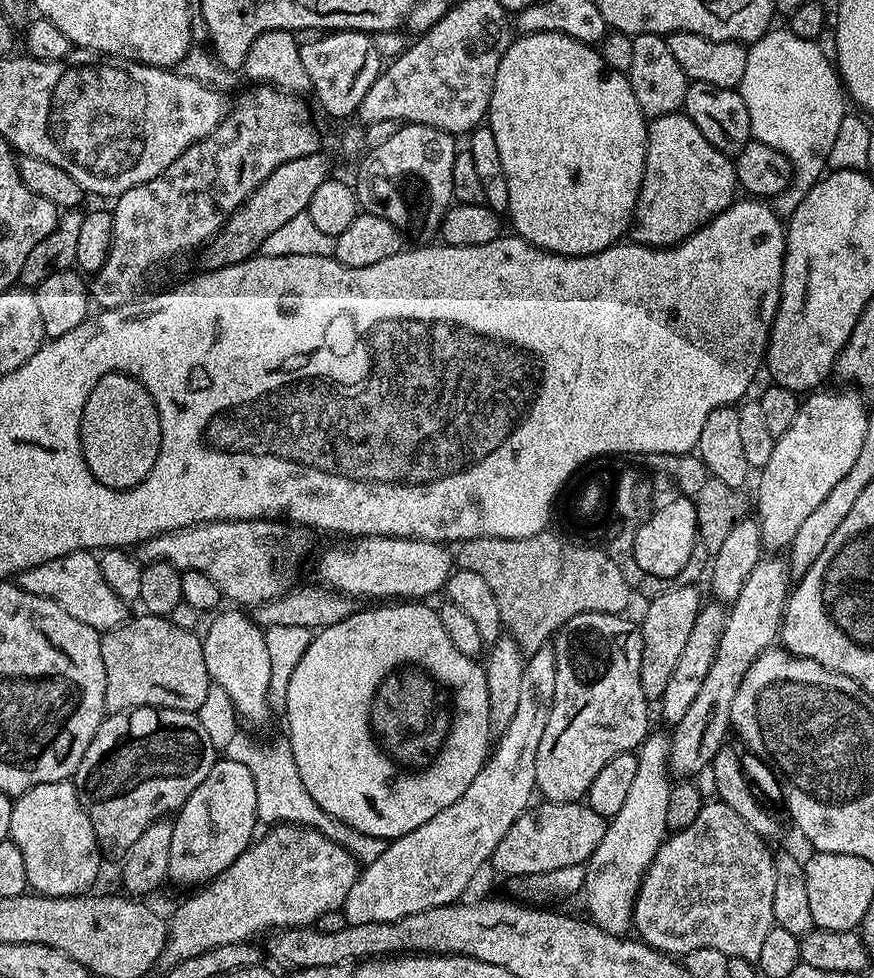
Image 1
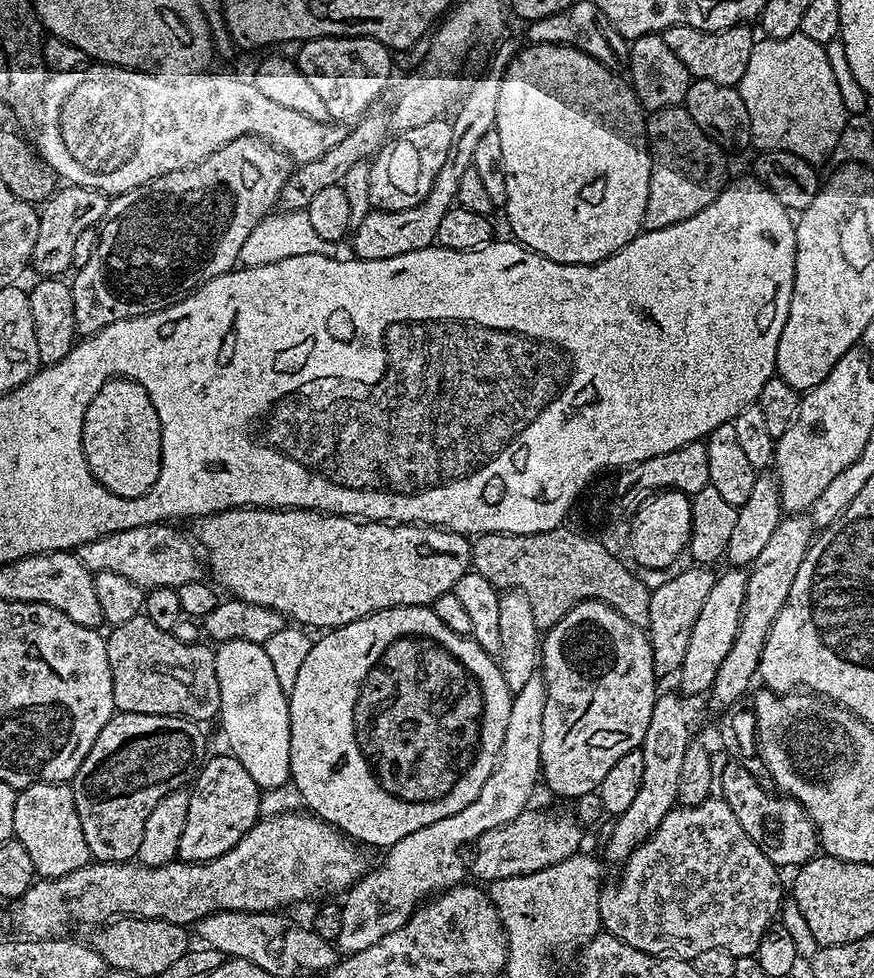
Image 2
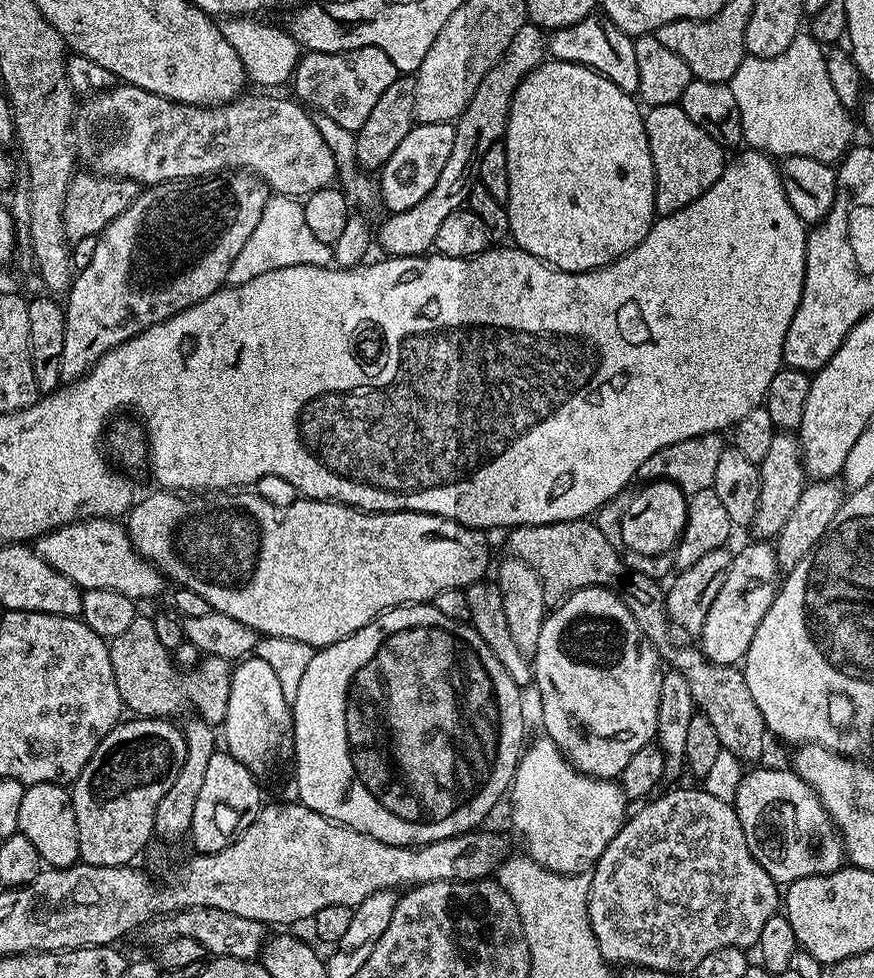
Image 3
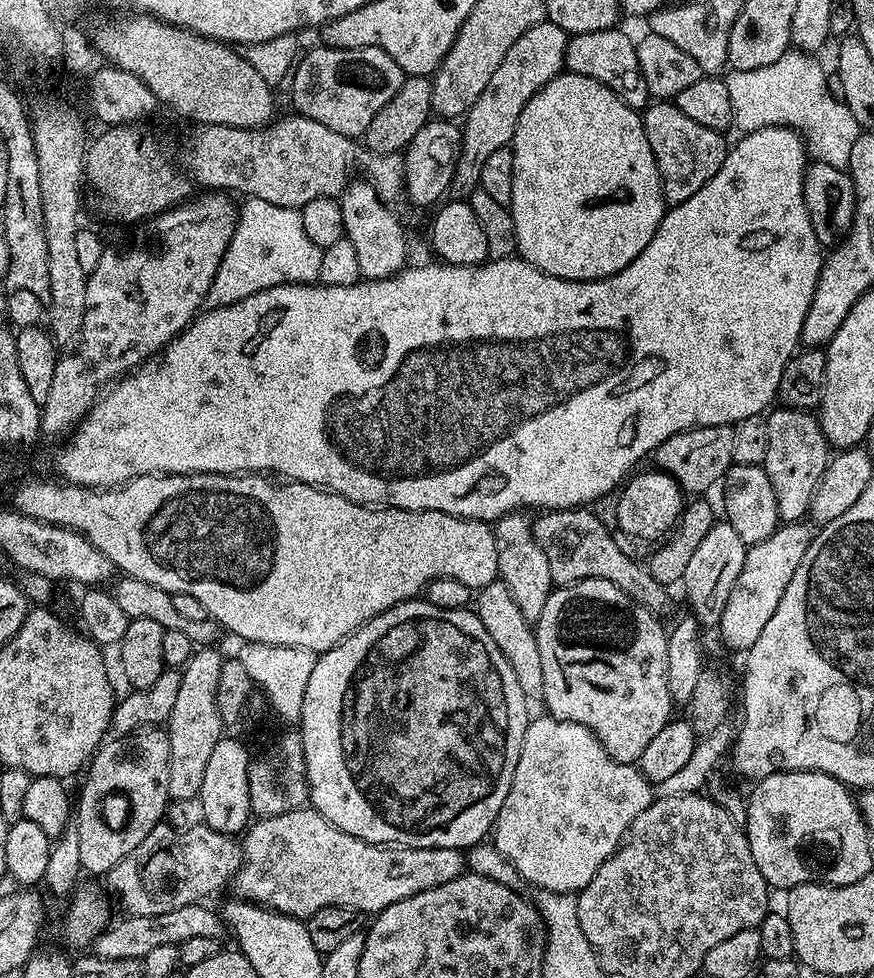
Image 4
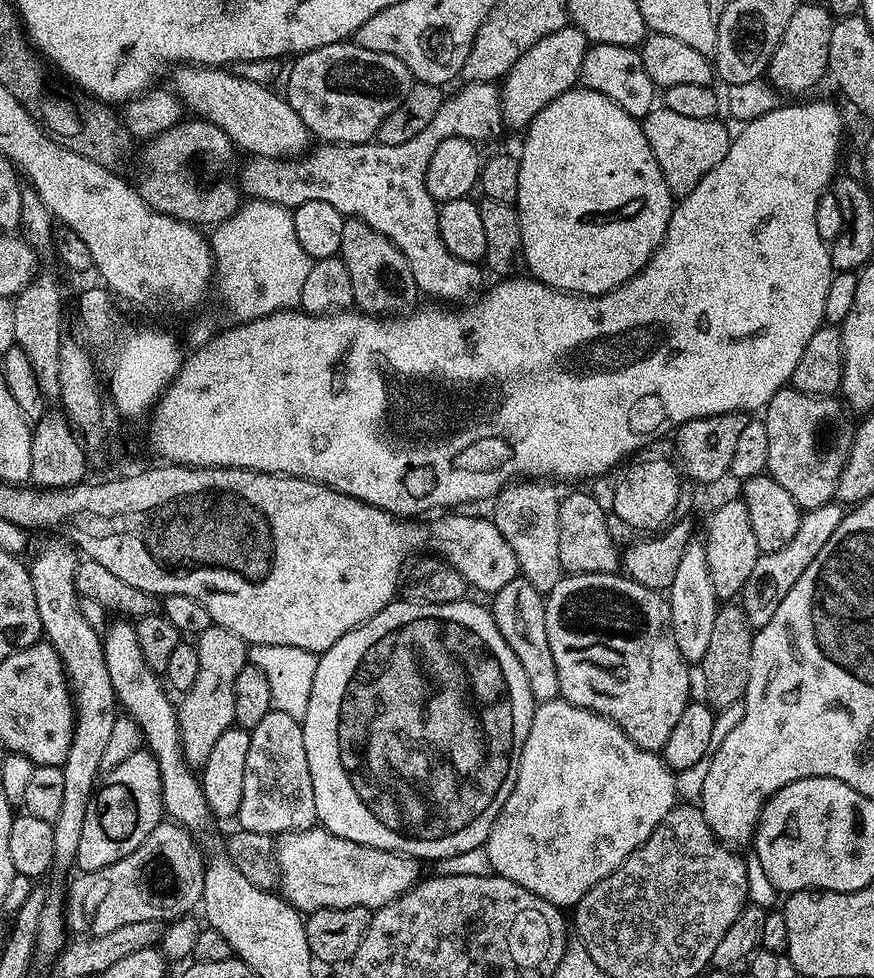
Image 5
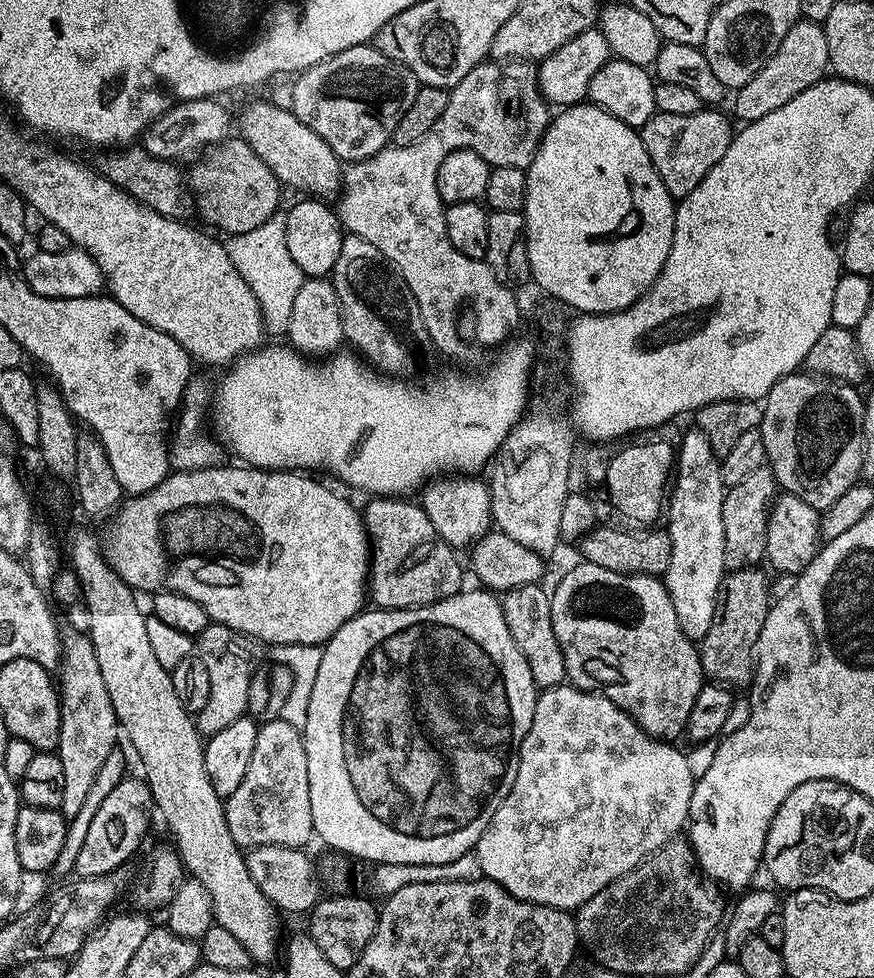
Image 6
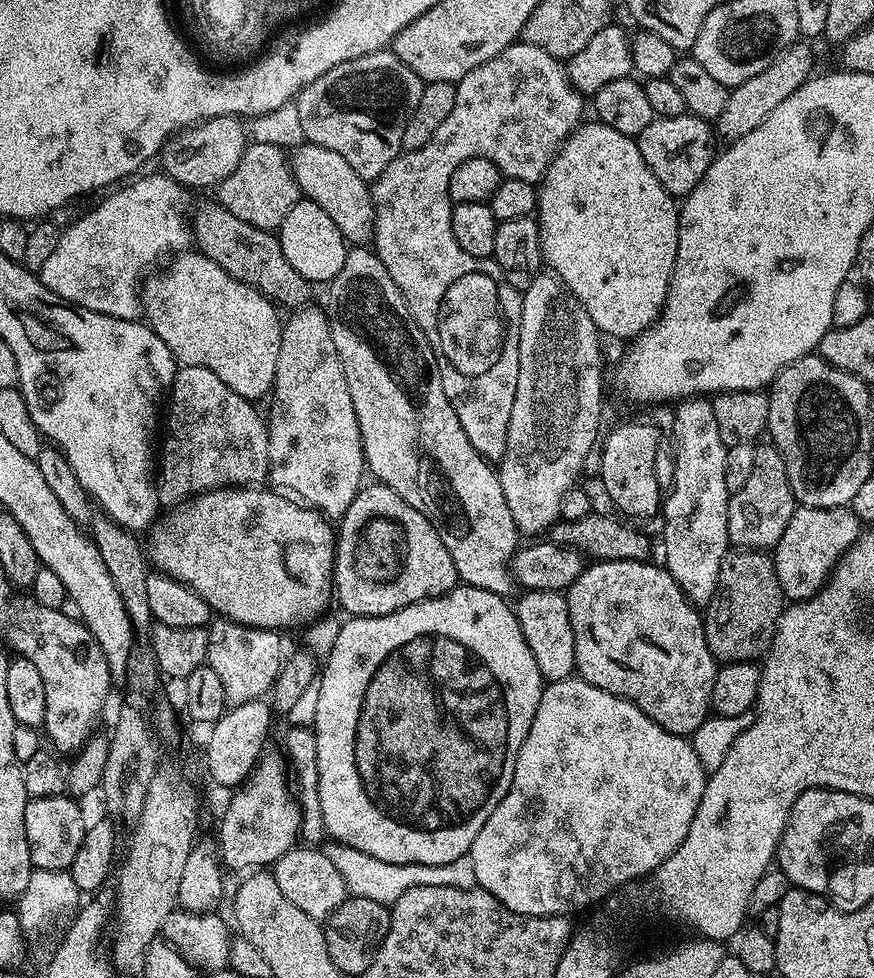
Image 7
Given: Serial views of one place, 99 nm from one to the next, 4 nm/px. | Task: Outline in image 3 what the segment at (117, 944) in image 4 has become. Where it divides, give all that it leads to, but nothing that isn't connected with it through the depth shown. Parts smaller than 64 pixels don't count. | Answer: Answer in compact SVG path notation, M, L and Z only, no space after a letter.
M187 908L181 912L163 912L148 920L138 929L138 937L144 944L159 946L174 938L194 938L204 947L209 957L225 956L239 960L256 960L261 955L266 939L266 925L254 922L254 918L242 918L238 914L226 914L226 910L213 908Z

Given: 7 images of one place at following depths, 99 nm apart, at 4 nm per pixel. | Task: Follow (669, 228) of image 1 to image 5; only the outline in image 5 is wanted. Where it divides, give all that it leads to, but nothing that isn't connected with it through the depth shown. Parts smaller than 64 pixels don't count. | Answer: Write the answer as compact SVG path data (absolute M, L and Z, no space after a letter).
M657 106L650 114L642 118L646 142L650 142L650 150L654 150L654 158L662 170L662 178L666 178L666 186L673 197L683 198L726 158L732 145L733 133L717 118L690 118L687 114L674 114L674 110Z

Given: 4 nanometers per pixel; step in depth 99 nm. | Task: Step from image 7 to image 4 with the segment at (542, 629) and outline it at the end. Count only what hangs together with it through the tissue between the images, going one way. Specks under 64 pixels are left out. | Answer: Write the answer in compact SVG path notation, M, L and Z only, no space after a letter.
M498 578L475 593L474 611L482 626L486 626L490 638L494 638L498 650L506 654L506 662L510 662L510 670L514 670L515 676L518 677L518 686L522 686L524 697L530 702L543 701L542 657L538 654L536 634L522 610L518 610L518 602L514 602L514 594L510 594L503 580Z

